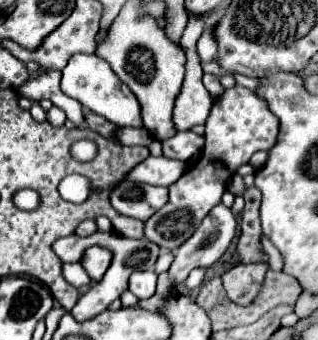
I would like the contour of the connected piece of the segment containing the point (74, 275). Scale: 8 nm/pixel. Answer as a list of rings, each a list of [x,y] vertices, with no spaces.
[[[65,264],[63,274],[67,280],[71,280],[75,286],[83,286],[83,284],[91,284],[91,278],[87,276],[87,272],[83,270],[83,266],[79,264]]]

